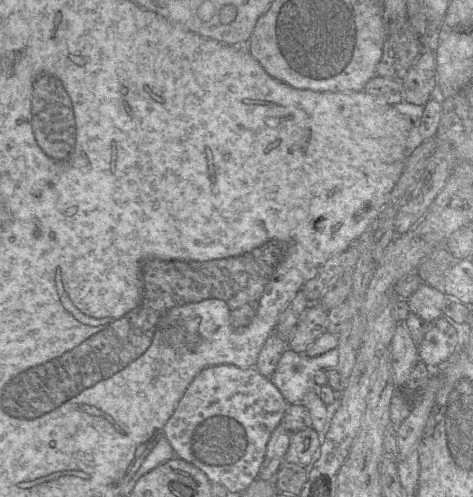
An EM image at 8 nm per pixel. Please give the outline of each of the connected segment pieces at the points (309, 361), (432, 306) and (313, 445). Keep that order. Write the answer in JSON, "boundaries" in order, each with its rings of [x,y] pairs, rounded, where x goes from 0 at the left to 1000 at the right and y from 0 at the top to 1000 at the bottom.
{"boundaries":[[[[605,700],[571,765],[609,813],[638,813],[649,791],[666,781],[666,751],[672,744],[712,740],[715,728],[712,700],[666,718]]],[[[892,567],[886,579],[860,602],[867,628],[894,646],[909,648],[937,634],[939,594],[922,579]]],[[[660,859],[615,871],[600,934],[653,940],[672,913],[681,877],[683,873],[674,873]]]]}

